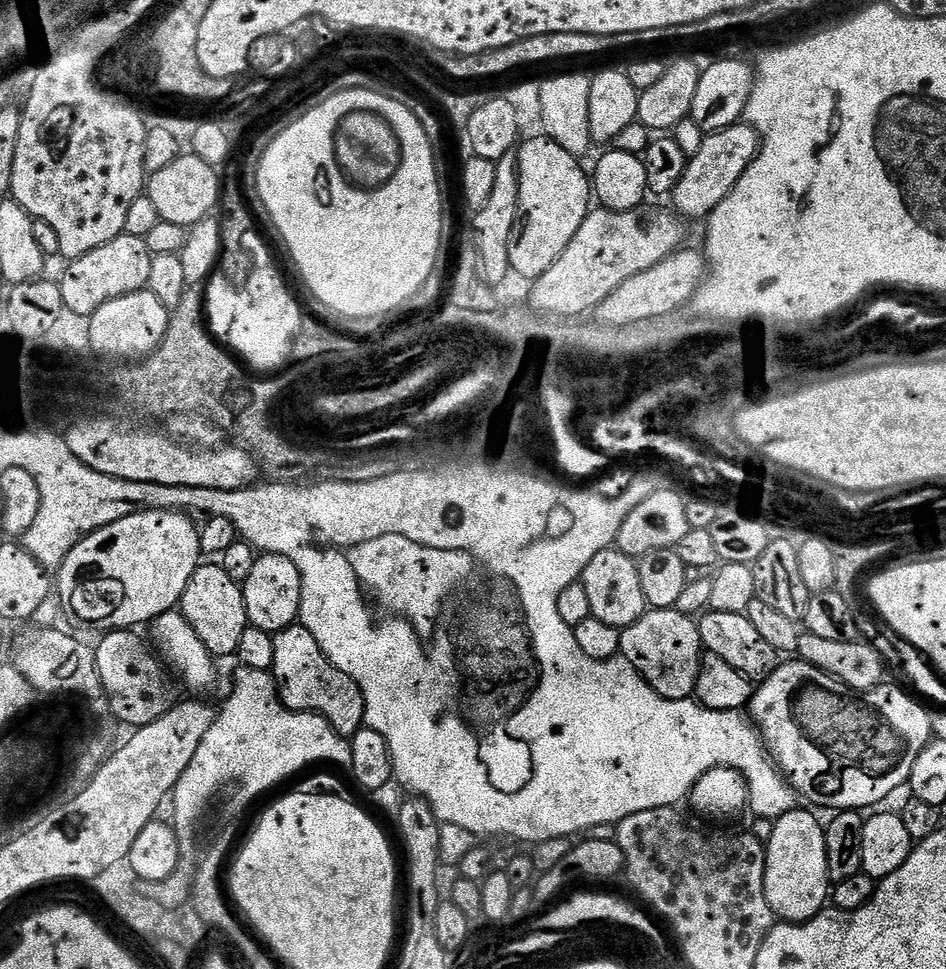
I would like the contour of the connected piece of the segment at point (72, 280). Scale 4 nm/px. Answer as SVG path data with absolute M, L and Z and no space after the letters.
M125 234L114 238L114 242L106 242L106 246L98 246L98 250L90 250L90 254L82 254L82 258L67 261L68 269L58 280L65 309L88 318L98 310L98 306L114 298L145 291L152 258L145 237Z

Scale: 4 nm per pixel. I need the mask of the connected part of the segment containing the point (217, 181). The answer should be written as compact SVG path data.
M182 154L170 166L151 173L146 180L146 195L158 214L166 222L174 222L187 229L204 220L217 211L220 202L222 176L213 165L202 162L202 158L191 154Z

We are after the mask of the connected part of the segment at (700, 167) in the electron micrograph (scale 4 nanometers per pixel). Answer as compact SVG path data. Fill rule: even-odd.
M746 122L732 124L726 130L705 135L702 150L698 150L698 154L690 157L678 186L674 186L674 190L670 194L671 207L688 222L700 219L703 221L711 216L718 206L718 202L722 202L722 198L726 198L730 194L730 190L734 190L734 186L738 186L738 178L742 178L742 174L746 174L746 170L750 166L750 162L754 162L759 148L760 136Z

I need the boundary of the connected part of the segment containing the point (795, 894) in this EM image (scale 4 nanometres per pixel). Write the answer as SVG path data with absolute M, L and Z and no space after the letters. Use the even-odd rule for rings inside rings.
M793 810L782 814L771 825L772 833L766 836L766 898L772 907L773 917L790 924L805 924L813 920L819 912L823 912L830 900L830 881L828 867L826 866L826 838L824 837L825 825L816 821L812 812Z

